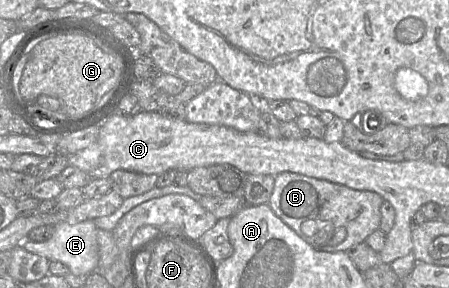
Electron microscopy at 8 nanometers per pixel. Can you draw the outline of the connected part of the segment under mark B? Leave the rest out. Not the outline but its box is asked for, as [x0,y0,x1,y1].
[268,172,383,252]

